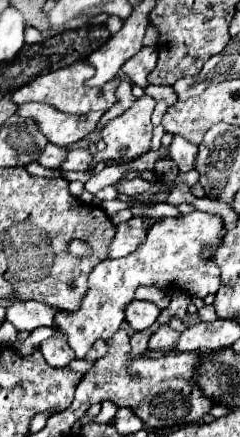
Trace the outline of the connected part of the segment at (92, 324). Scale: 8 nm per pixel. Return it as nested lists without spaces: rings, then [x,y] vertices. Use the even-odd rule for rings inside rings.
[[[193,211],[181,217],[165,217],[157,221],[147,239],[121,259],[105,259],[89,273],[89,289],[77,311],[59,311],[55,323],[67,333],[69,345],[77,359],[83,359],[97,339],[109,339],[125,321],[125,309],[133,301],[133,293],[139,285],[155,285],[165,291],[187,291],[197,297],[207,297],[221,287],[221,269],[215,263],[217,249],[221,247],[223,217],[203,211]],[[209,249],[209,259],[203,259],[203,251]]]

